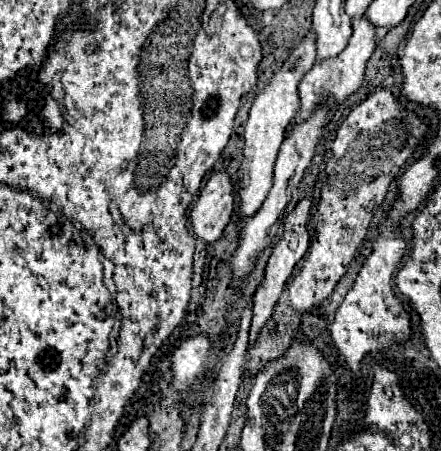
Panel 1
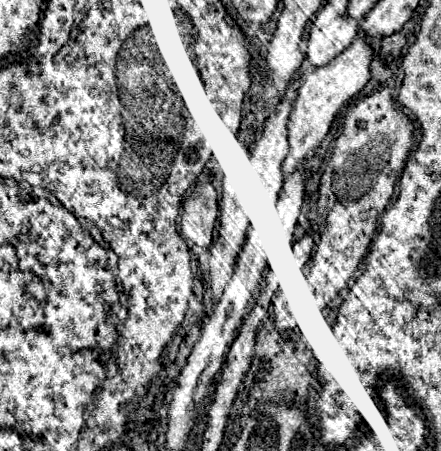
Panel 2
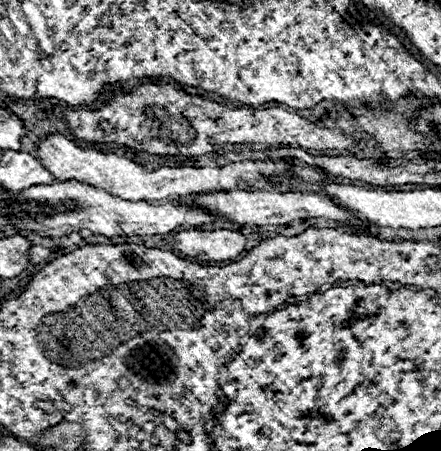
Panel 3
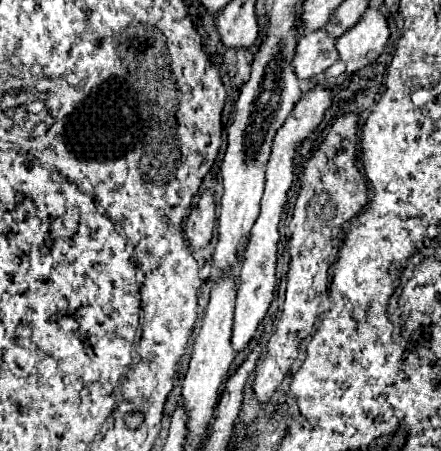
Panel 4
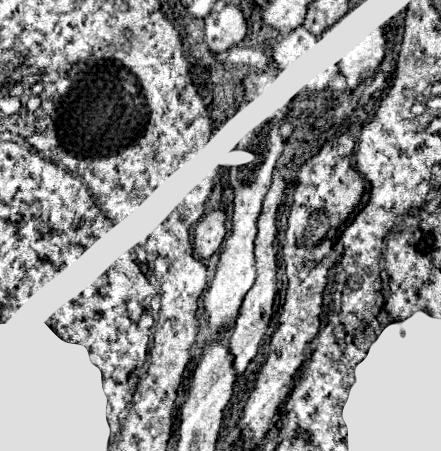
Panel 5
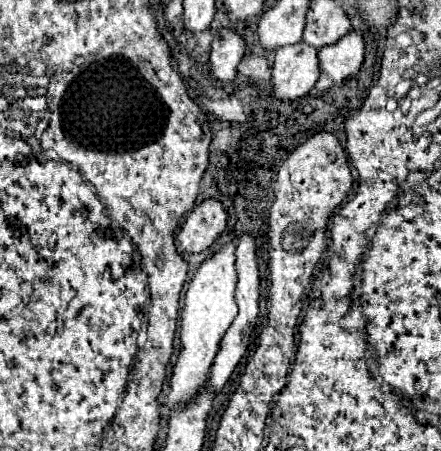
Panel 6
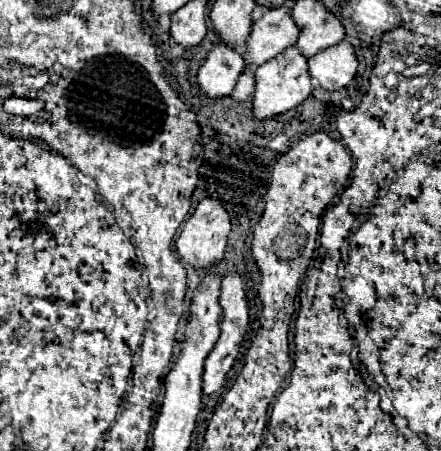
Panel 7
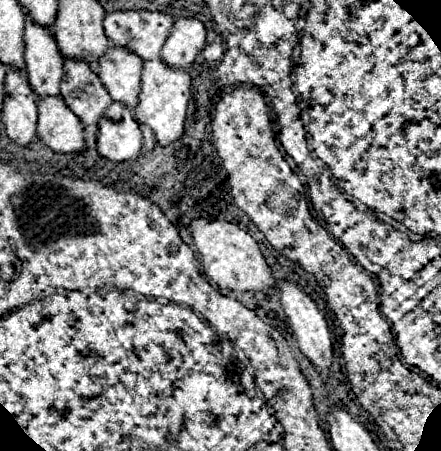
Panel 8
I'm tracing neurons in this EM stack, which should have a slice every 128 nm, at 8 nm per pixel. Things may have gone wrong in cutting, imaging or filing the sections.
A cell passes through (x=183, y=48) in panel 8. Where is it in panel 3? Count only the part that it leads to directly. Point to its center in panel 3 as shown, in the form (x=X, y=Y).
(x=0, y=127)

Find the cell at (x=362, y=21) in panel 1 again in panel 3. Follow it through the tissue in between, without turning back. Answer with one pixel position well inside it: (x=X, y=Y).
(x=66, y=160)

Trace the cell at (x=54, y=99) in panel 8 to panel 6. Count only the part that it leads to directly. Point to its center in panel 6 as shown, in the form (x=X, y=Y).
(x=199, y=8)

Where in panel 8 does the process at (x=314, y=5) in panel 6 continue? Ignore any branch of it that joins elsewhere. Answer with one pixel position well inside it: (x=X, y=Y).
(x=145, y=32)

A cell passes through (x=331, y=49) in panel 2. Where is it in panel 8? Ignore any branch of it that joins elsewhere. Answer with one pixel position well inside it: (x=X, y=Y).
(x=162, y=104)

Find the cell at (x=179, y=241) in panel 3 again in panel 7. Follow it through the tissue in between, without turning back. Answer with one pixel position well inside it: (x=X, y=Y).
(x=203, y=238)

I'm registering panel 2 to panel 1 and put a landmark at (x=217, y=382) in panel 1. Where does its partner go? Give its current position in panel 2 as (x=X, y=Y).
(x=207, y=388)

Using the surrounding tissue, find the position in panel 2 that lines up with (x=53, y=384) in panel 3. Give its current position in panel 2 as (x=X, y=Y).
(x=99, y=29)

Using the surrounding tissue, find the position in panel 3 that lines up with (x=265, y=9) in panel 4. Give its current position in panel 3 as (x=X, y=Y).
(x=0, y=235)

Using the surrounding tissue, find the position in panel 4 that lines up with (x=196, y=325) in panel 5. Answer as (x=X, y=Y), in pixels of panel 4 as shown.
(x=186, y=315)

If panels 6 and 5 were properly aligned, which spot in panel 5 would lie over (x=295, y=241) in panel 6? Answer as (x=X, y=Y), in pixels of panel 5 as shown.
(x=300, y=246)

